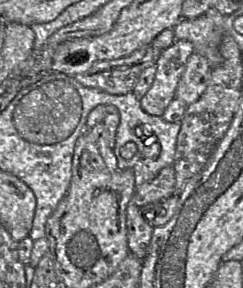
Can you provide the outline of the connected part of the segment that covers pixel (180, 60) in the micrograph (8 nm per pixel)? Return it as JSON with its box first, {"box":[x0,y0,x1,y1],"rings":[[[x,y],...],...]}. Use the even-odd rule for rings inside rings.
{"box":[140,40,193,116],"rings":[[[174,40],[167,48],[163,49],[155,63],[155,78],[147,93],[140,99],[144,111],[150,115],[161,116],[170,102],[176,97],[176,89],[184,72],[187,60],[193,53],[192,44],[186,40]]]}

